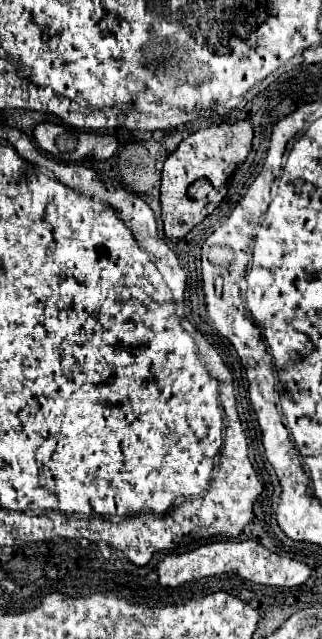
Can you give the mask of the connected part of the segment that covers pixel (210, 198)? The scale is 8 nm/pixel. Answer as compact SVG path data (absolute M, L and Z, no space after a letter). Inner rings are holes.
M241 120L235 124L219 124L209 126L205 130L197 130L195 134L187 136L177 146L177 150L169 154L161 174L161 216L167 238L183 238L193 226L197 226L199 222L203 222L205 216L211 214L211 202L217 202L215 196L221 196L221 190L227 188L227 178L247 158L251 150L251 140L253 140L251 122ZM195 180L209 180L213 192L207 194L203 200L187 198L187 188Z

